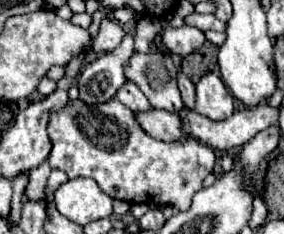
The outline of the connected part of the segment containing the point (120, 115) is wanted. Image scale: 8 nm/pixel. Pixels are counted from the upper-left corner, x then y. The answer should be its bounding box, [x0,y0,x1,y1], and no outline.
[47,98,215,210]

